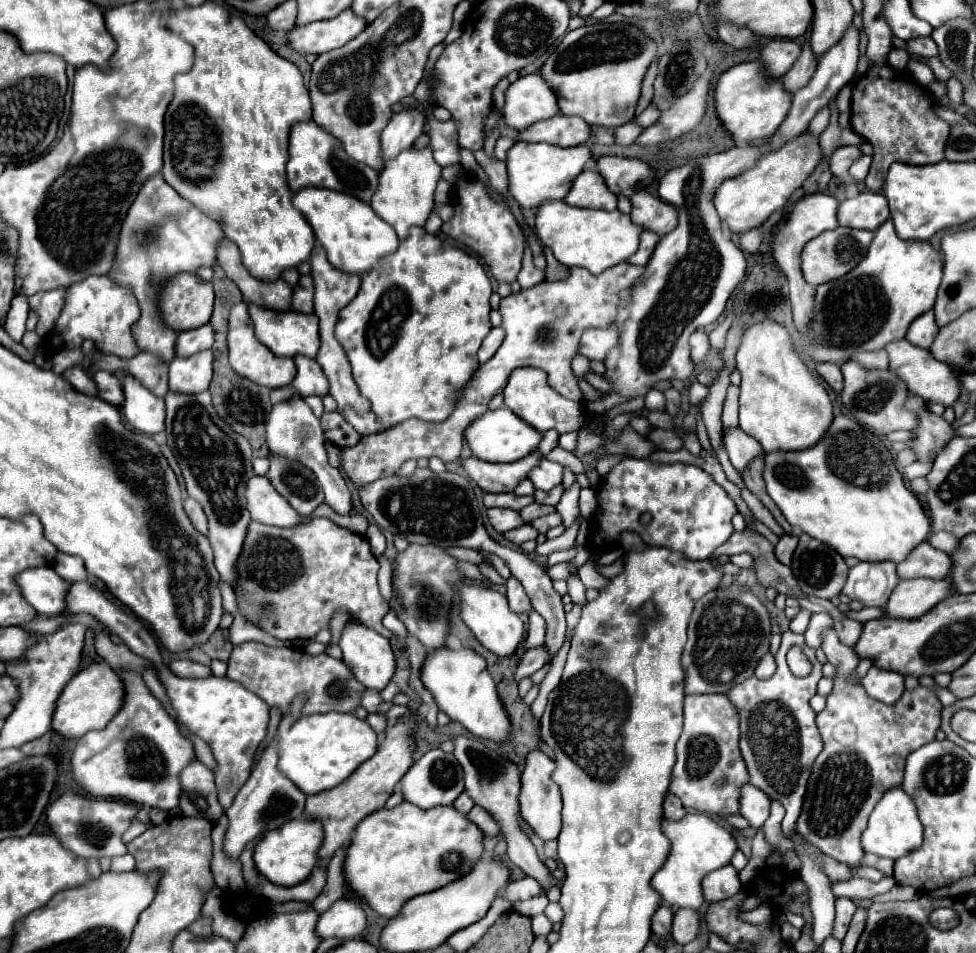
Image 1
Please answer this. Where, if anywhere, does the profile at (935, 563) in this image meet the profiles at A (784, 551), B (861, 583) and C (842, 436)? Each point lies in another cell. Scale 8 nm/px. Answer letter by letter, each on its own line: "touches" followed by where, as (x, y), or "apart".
A: apart
B: touches (897, 573)
C: touches (911, 552)

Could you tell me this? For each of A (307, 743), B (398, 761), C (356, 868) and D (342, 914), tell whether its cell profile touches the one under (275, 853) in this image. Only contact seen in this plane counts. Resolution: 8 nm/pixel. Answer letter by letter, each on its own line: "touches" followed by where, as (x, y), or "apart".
A: apart
B: touches (322, 833)
C: apart
D: apart

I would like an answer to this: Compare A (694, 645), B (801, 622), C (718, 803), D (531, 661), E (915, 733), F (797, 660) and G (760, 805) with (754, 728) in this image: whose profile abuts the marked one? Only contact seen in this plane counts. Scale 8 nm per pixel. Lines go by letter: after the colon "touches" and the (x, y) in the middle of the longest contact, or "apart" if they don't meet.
A: touches (739, 683)
B: touches (795, 632)
C: touches (739, 736)
D: apart
E: touches (810, 771)
F: touches (807, 659)
G: touches (760, 790)

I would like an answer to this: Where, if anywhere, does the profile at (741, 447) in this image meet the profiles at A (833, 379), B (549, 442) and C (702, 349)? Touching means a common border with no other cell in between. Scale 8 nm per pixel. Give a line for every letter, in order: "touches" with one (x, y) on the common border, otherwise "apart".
A: apart
B: apart
C: apart

